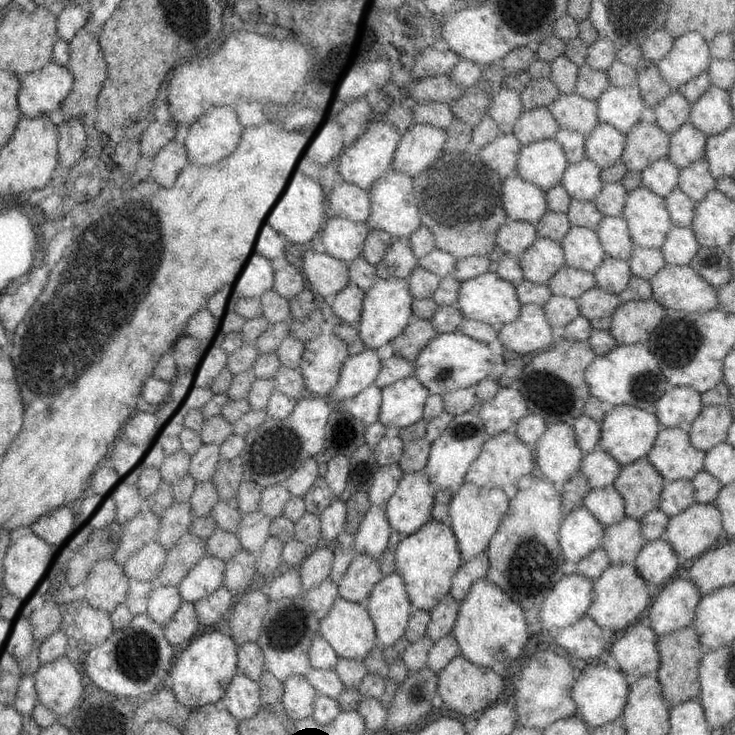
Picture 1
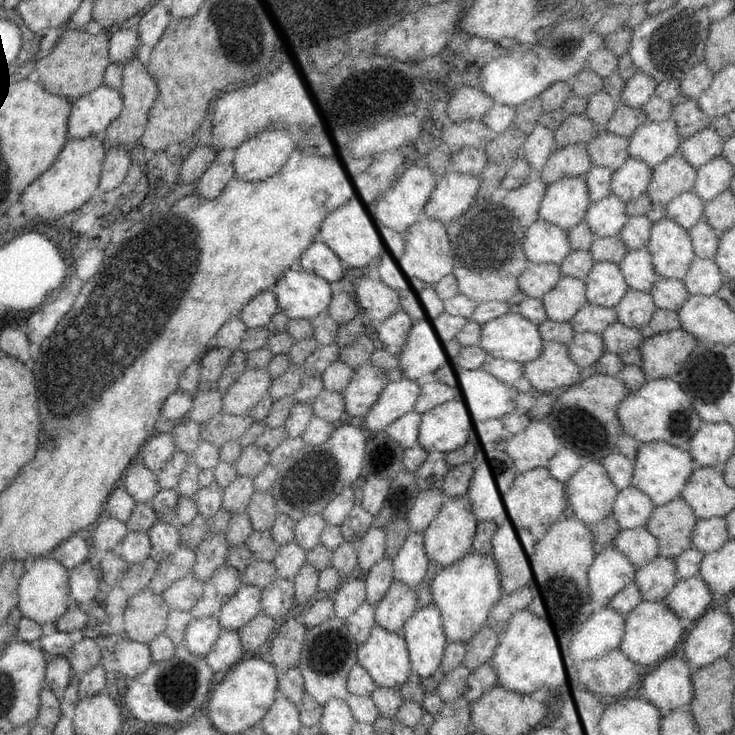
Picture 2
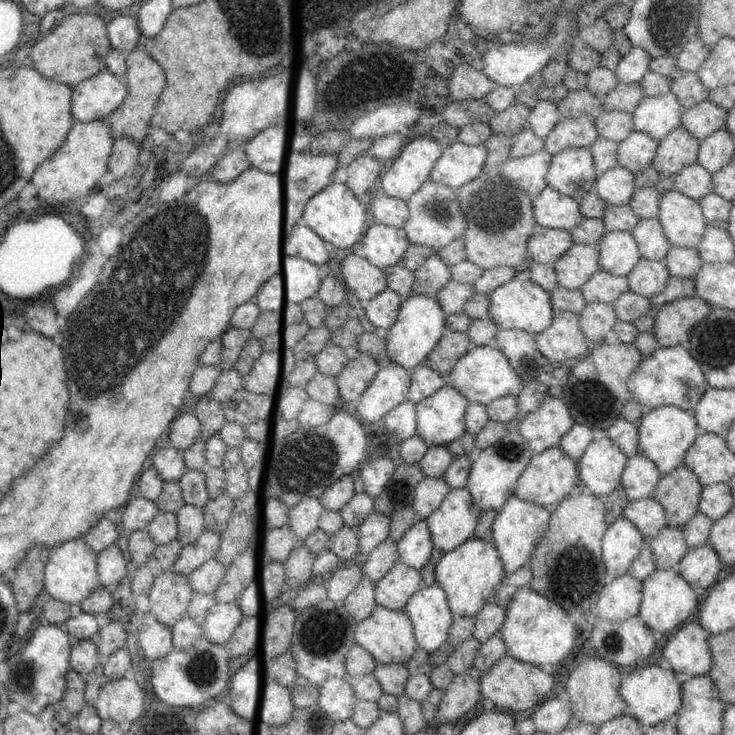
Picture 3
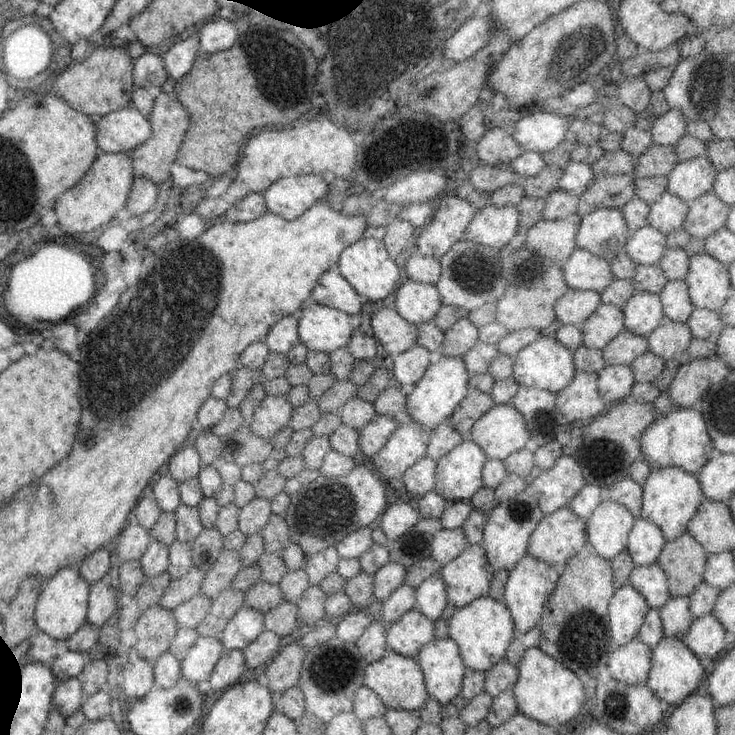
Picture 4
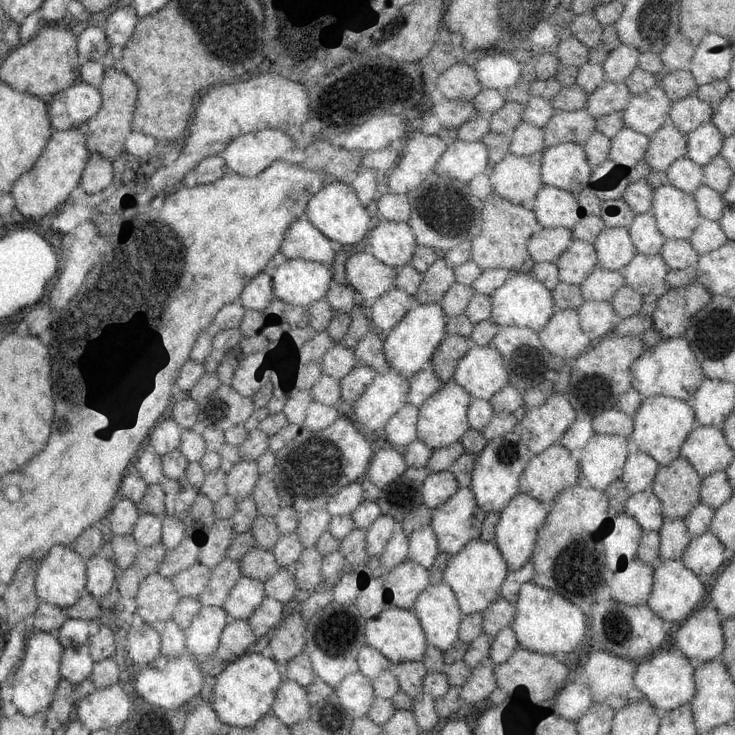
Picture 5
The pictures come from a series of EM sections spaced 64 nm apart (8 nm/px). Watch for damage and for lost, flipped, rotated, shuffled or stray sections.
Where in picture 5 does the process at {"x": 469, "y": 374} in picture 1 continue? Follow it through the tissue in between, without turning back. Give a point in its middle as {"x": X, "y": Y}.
{"x": 480, "y": 373}

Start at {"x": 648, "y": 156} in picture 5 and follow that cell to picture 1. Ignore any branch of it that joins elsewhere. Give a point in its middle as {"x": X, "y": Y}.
{"x": 646, "y": 143}

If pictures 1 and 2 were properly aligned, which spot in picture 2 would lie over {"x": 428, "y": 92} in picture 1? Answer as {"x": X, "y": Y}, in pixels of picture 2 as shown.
{"x": 465, "y": 136}

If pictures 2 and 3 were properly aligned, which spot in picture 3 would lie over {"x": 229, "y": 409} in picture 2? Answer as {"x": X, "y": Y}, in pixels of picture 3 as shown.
{"x": 251, "y": 389}

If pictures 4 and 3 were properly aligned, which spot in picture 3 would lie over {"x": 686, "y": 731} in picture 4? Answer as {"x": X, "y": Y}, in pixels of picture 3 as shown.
{"x": 686, "y": 657}

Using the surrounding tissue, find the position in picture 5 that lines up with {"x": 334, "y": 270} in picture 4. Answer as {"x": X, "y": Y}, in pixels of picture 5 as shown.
{"x": 304, "y": 222}

